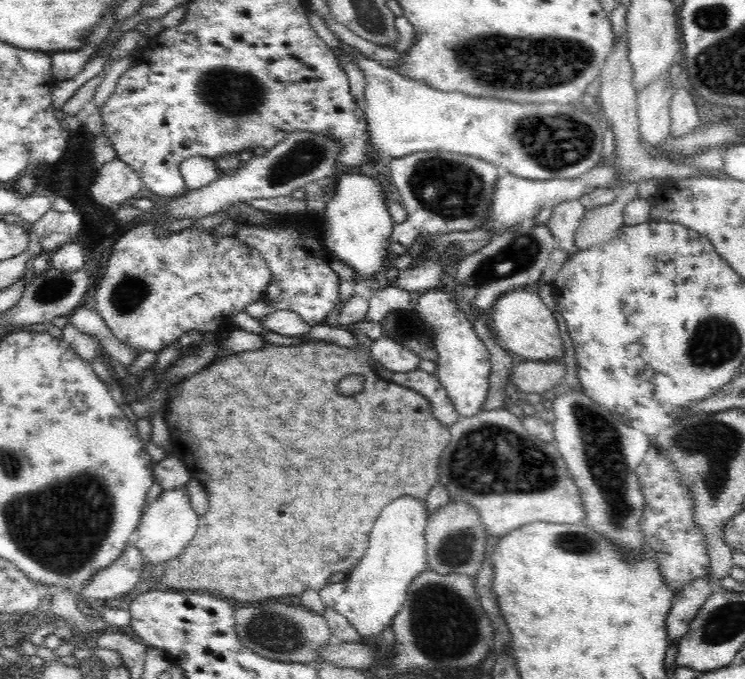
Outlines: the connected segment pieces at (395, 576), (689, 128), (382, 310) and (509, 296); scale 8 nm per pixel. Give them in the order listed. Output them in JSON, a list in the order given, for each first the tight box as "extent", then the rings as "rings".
[{"extent":[319,495,428,640],"rings":[[[410,495],[400,496],[387,504],[370,531],[364,556],[343,582],[328,583],[319,590],[321,601],[344,616],[364,640],[381,636],[385,627],[393,624],[407,597],[410,583],[427,570],[425,530],[428,522],[426,503]]]},{"extent":[669,85,700,137],"rings":[[[681,85],[674,91],[669,112],[671,116],[671,134],[674,137],[682,137],[696,132],[696,129],[700,126],[696,110],[698,108],[696,108],[694,98]]]},{"extent":[366,286,415,324],"rings":[[[387,286],[376,291],[369,299],[369,312],[366,317],[369,322],[381,324],[390,310],[410,310],[414,308],[415,305],[410,301],[410,292],[403,288]]]},{"extent":[491,289,564,360],"rings":[[[525,289],[510,290],[500,294],[492,306],[491,330],[509,352],[521,360],[556,360],[564,356],[564,346],[560,339],[559,322],[550,307],[542,301],[538,293]]]}]

